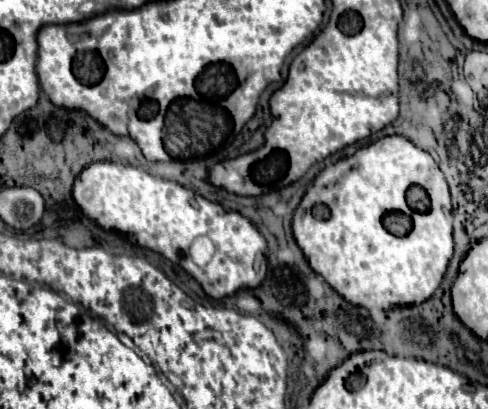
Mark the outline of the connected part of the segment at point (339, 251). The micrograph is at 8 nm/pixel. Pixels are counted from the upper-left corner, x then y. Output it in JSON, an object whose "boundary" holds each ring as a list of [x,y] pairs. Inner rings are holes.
{"boundary":[[[384,136],[376,142],[372,142],[366,148],[360,148],[354,156],[344,158],[328,168],[324,168],[314,184],[308,188],[306,196],[302,198],[300,206],[296,208],[294,220],[292,220],[292,232],[294,240],[302,248],[310,268],[320,274],[342,298],[346,298],[354,306],[362,306],[366,310],[370,308],[392,308],[392,306],[410,306],[410,304],[422,304],[426,302],[436,288],[442,284],[442,278],[446,274],[446,268],[450,264],[454,254],[453,242],[453,214],[450,204],[450,192],[444,174],[432,160],[432,156],[418,146],[414,146],[404,136]],[[412,184],[422,186],[432,202],[432,208],[428,214],[418,214],[408,208],[406,204],[406,192]],[[324,204],[330,210],[330,218],[316,218],[314,206]],[[388,212],[404,212],[412,218],[412,230],[404,236],[390,234],[382,218]]]}

